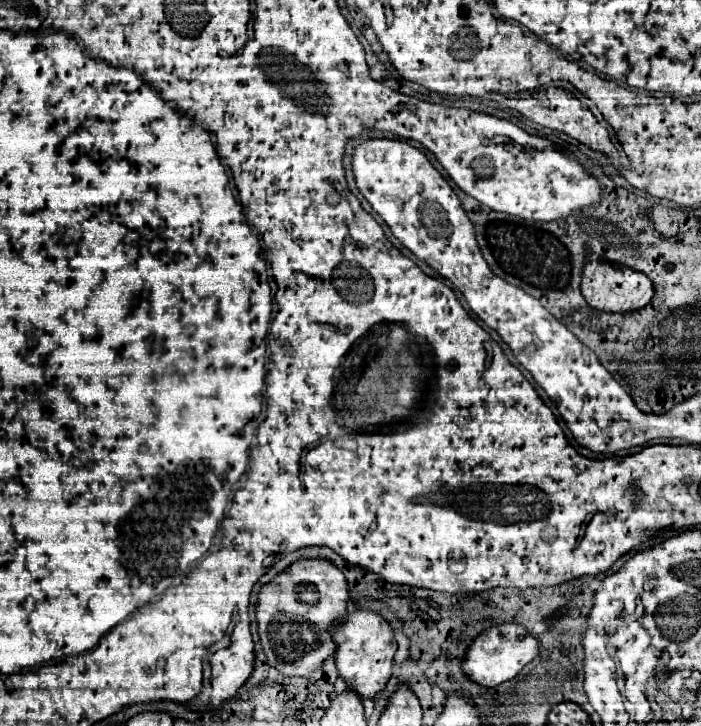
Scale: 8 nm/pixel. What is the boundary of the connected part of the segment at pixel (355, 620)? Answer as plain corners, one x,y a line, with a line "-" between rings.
354,610
348,612
348,618
340,622
334,630
334,660
338,668
338,676
346,682
350,690
354,690
362,700
374,700
386,686
392,676
392,660
396,654
396,638
390,624
374,612

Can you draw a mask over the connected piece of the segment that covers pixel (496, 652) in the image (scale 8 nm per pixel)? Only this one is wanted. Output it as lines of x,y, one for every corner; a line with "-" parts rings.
498,624
480,632
462,658
462,672
484,688
494,688
512,680
538,654
538,640
518,624

